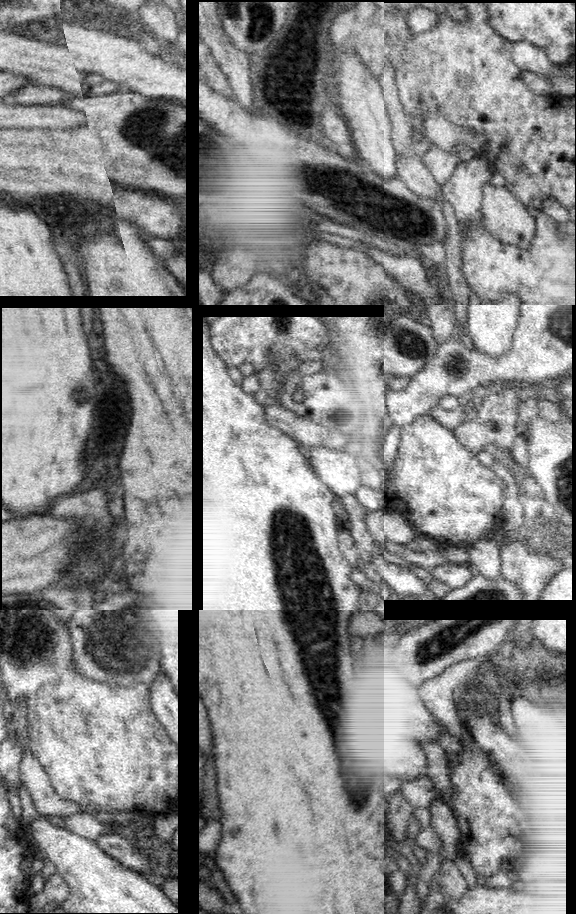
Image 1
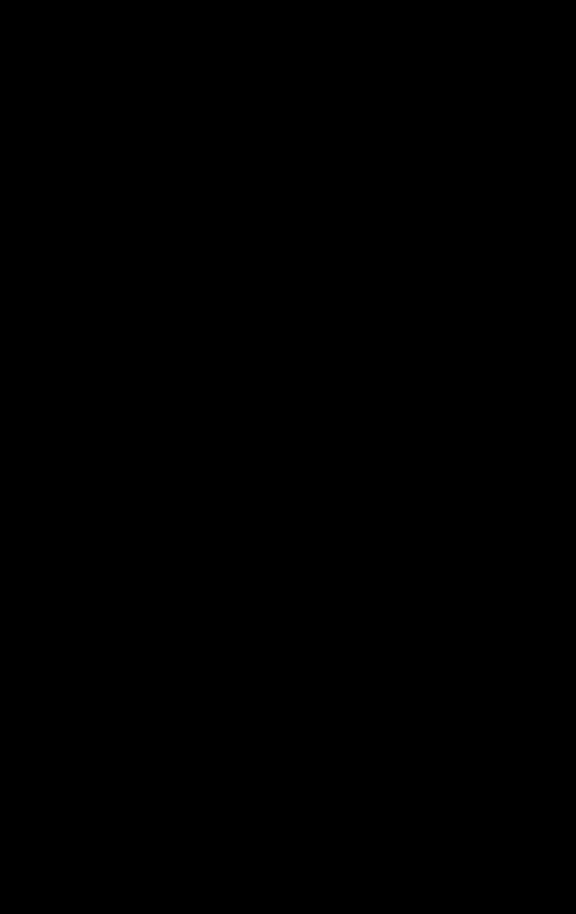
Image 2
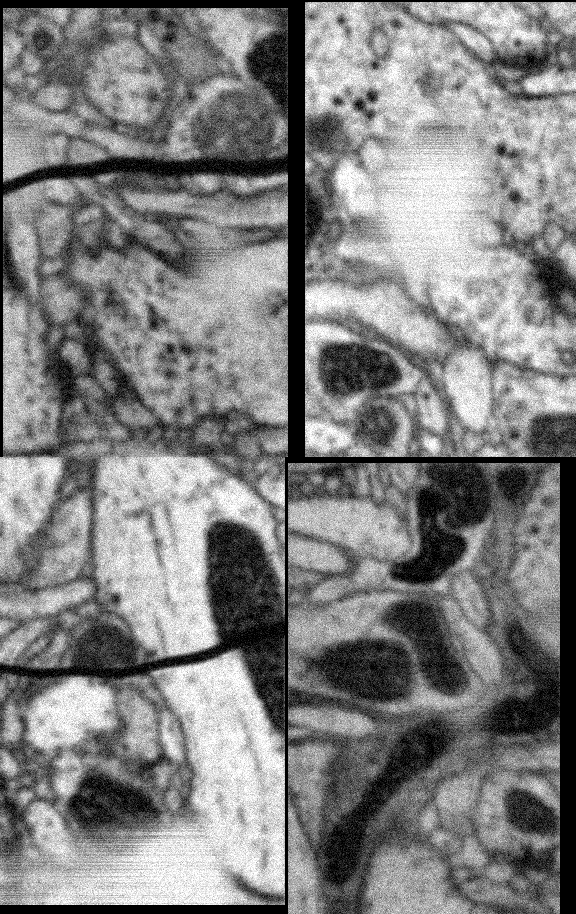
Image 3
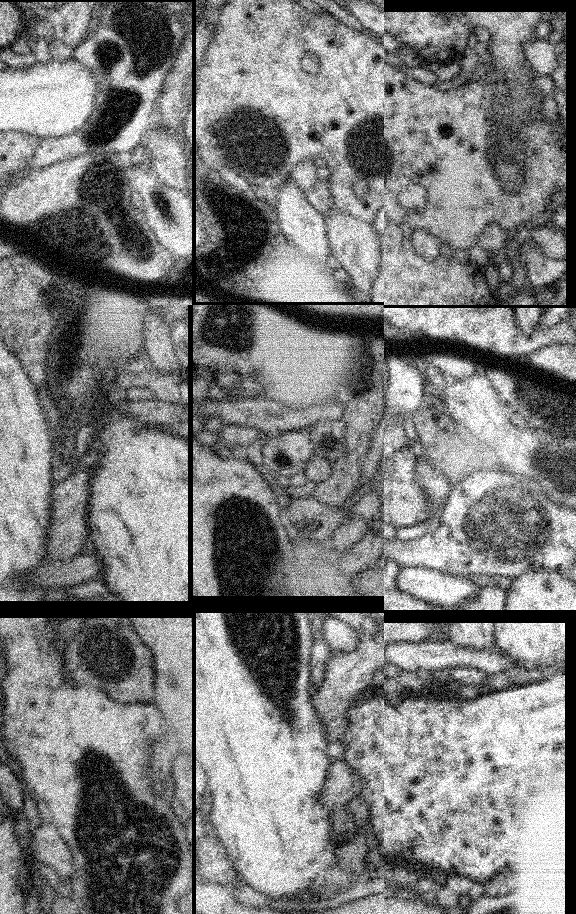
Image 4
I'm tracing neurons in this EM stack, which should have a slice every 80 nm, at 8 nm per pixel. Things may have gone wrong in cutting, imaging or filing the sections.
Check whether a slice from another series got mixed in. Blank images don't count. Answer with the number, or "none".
none

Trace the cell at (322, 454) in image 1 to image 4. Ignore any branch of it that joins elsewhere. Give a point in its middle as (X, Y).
(291, 452)

